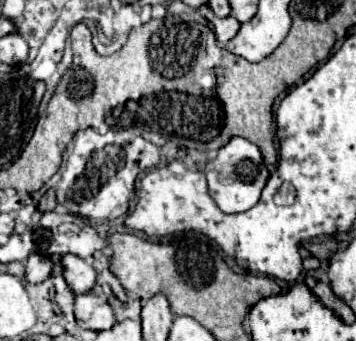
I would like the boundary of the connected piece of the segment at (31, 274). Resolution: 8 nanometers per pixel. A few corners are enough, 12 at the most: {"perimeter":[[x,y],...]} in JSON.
{"perimeter":[[30,254],[26,280],[38,284],[52,272],[52,260],[42,254]]}

